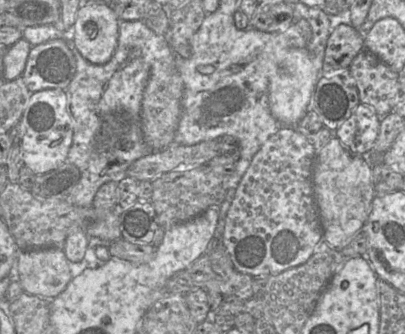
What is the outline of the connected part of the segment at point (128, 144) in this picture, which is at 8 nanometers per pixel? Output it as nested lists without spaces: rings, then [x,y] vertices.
[[[142,21],[120,22],[116,50],[112,58],[104,65],[94,65],[88,62],[77,51],[74,42],[66,40],[65,43],[76,61],[74,78],[66,89],[67,112],[73,129],[73,140],[67,161],[77,166],[81,173],[68,200],[79,207],[91,207],[96,192],[104,183],[118,182],[126,176],[126,170],[134,161],[153,151],[147,146],[141,129],[140,112],[143,93],[153,64],[157,60],[173,54],[173,50],[165,37],[150,30]]]

